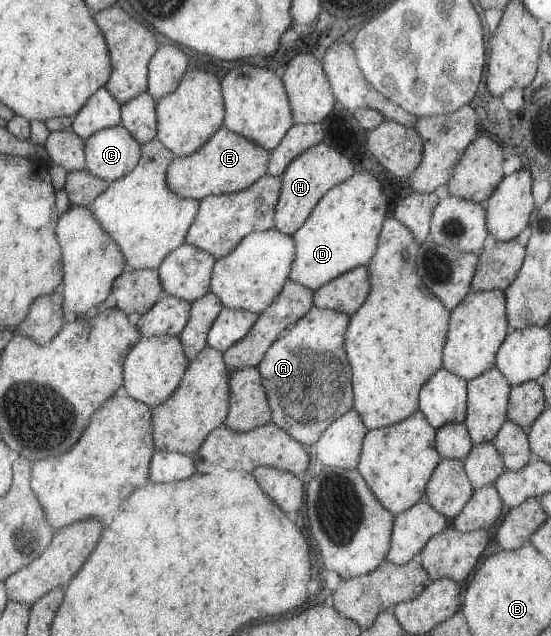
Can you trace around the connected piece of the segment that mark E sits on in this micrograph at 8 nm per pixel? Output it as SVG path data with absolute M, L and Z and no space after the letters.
M221 126L199 150L192 152L189 156L175 155L168 167L166 180L173 192L182 197L199 201L209 195L229 194L247 188L260 176L267 174L269 161L270 151L266 151L252 140L230 131L225 126Z

